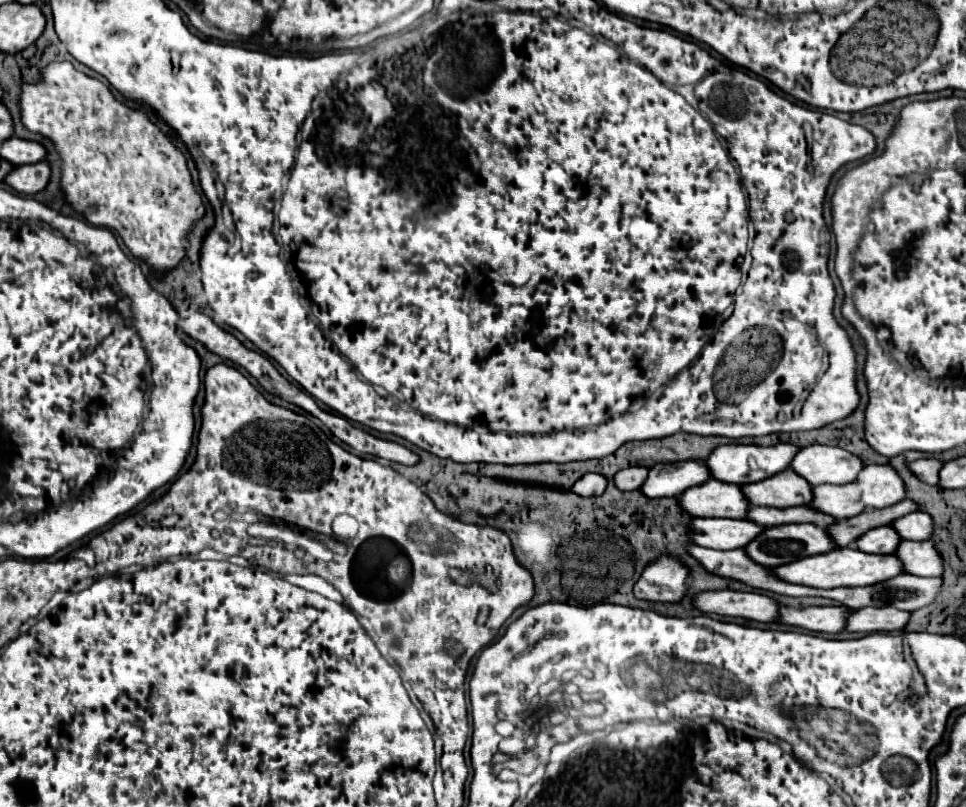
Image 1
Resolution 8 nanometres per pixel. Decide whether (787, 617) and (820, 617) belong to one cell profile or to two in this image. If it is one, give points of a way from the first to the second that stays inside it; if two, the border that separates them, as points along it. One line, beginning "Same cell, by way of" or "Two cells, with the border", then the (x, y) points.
Same cell, by way of (803, 618)

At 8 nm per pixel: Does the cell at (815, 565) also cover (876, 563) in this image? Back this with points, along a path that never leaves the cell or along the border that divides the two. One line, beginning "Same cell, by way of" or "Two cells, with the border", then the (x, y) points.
Same cell, by way of (876, 562)

